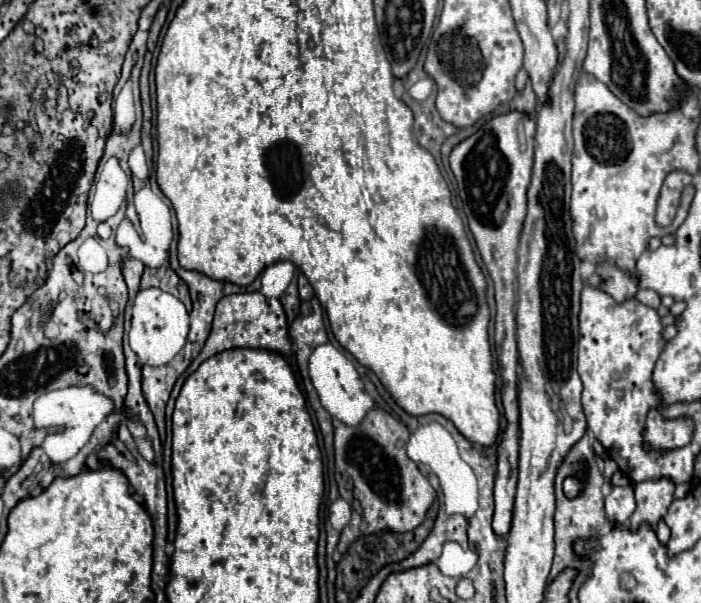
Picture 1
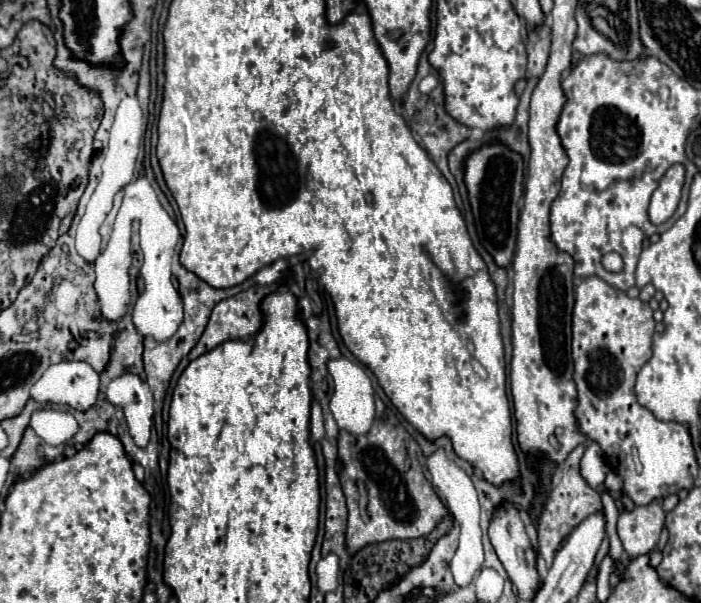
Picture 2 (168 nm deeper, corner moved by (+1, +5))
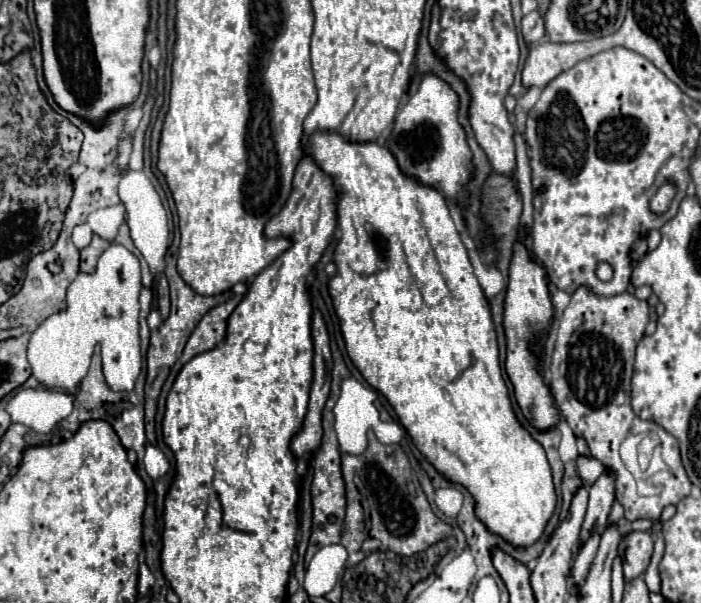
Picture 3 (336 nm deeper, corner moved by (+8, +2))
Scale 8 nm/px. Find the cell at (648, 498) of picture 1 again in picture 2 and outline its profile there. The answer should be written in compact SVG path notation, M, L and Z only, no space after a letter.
M615 499L615 504L619 510L617 533L625 553L629 557L637 557L655 549L665 525L661 501L651 501L649 505L635 507L633 511L627 511L618 499Z

